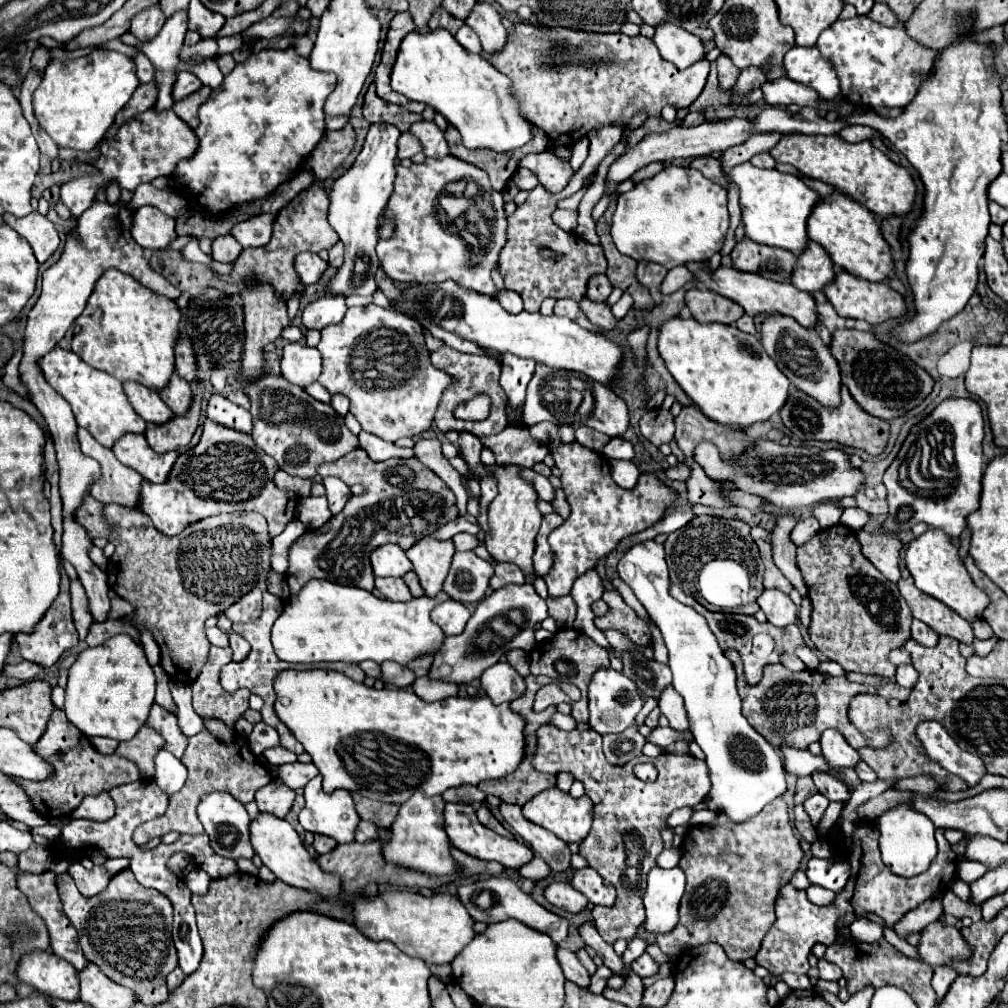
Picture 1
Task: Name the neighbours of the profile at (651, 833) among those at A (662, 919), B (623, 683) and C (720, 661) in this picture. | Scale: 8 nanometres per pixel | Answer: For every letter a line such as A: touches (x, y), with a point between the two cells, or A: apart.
A: touches (643, 894)
B: touches (596, 732)
C: touches (709, 779)

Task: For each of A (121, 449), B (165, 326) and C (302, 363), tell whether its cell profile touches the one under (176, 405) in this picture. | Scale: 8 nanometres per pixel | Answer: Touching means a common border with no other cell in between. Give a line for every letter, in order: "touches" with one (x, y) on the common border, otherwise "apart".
A: apart
B: touches (167, 383)
C: apart

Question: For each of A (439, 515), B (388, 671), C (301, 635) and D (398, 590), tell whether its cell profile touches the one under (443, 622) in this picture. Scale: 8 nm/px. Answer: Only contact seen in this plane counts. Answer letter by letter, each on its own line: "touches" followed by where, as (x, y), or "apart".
A: apart
B: apart
C: touches (435, 622)
D: apart

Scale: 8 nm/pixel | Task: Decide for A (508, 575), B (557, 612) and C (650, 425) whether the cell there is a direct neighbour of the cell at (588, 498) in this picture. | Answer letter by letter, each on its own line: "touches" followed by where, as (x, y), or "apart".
A: apart
B: touches (559, 596)
C: apart

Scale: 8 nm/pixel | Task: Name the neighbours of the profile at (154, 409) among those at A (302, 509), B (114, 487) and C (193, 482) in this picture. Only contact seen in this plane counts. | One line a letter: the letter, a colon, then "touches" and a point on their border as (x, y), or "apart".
A: apart
B: apart
C: apart

